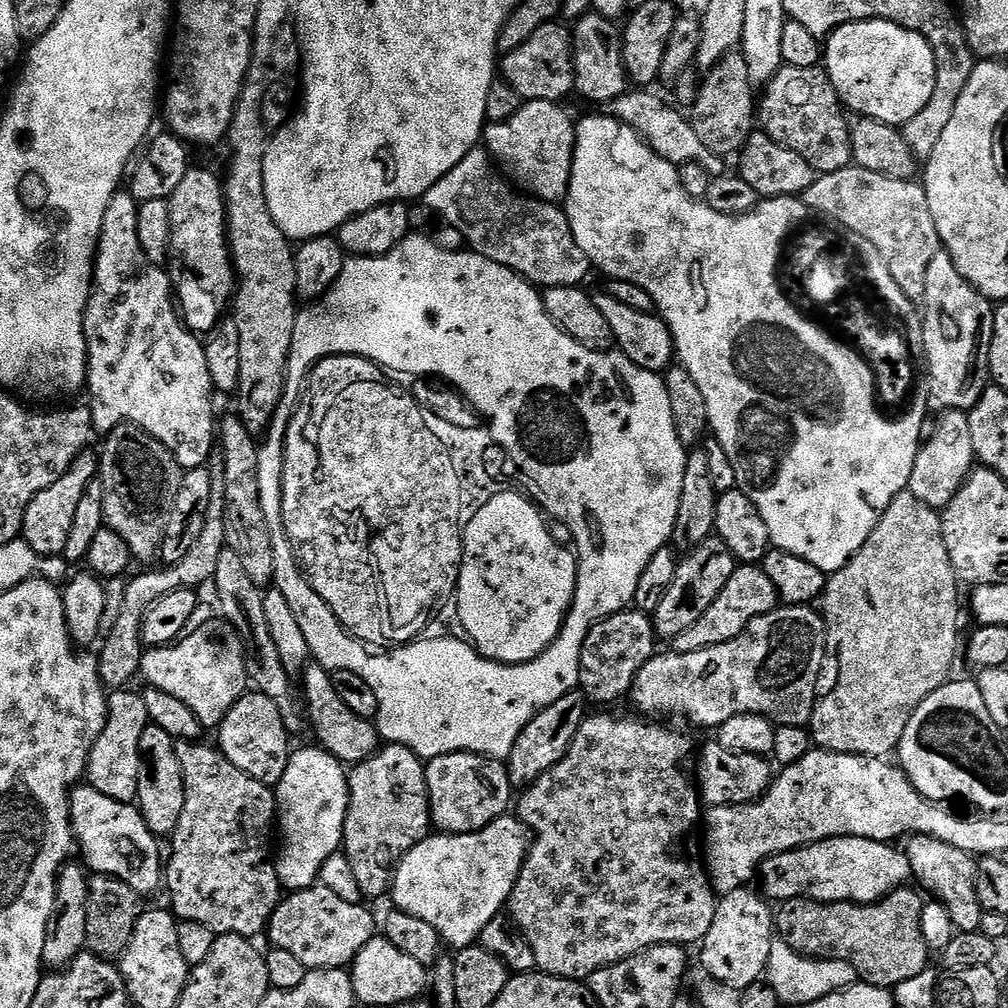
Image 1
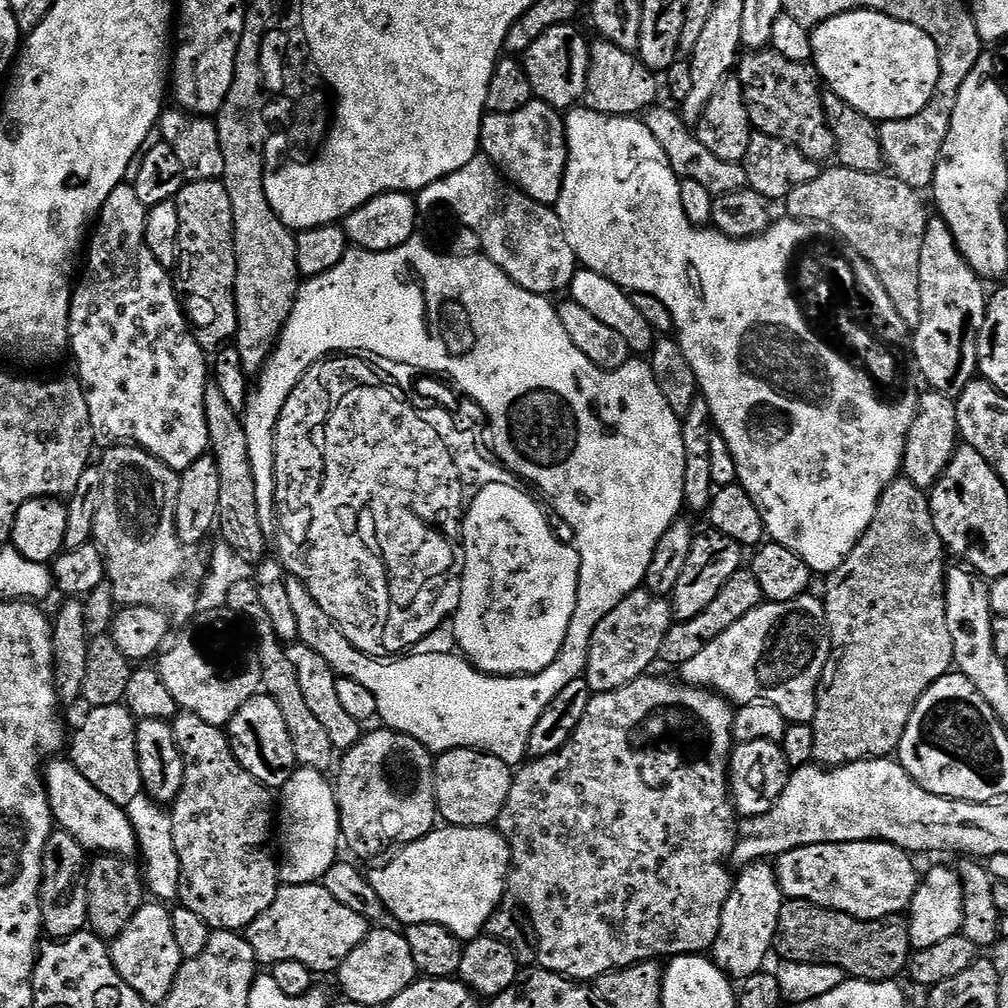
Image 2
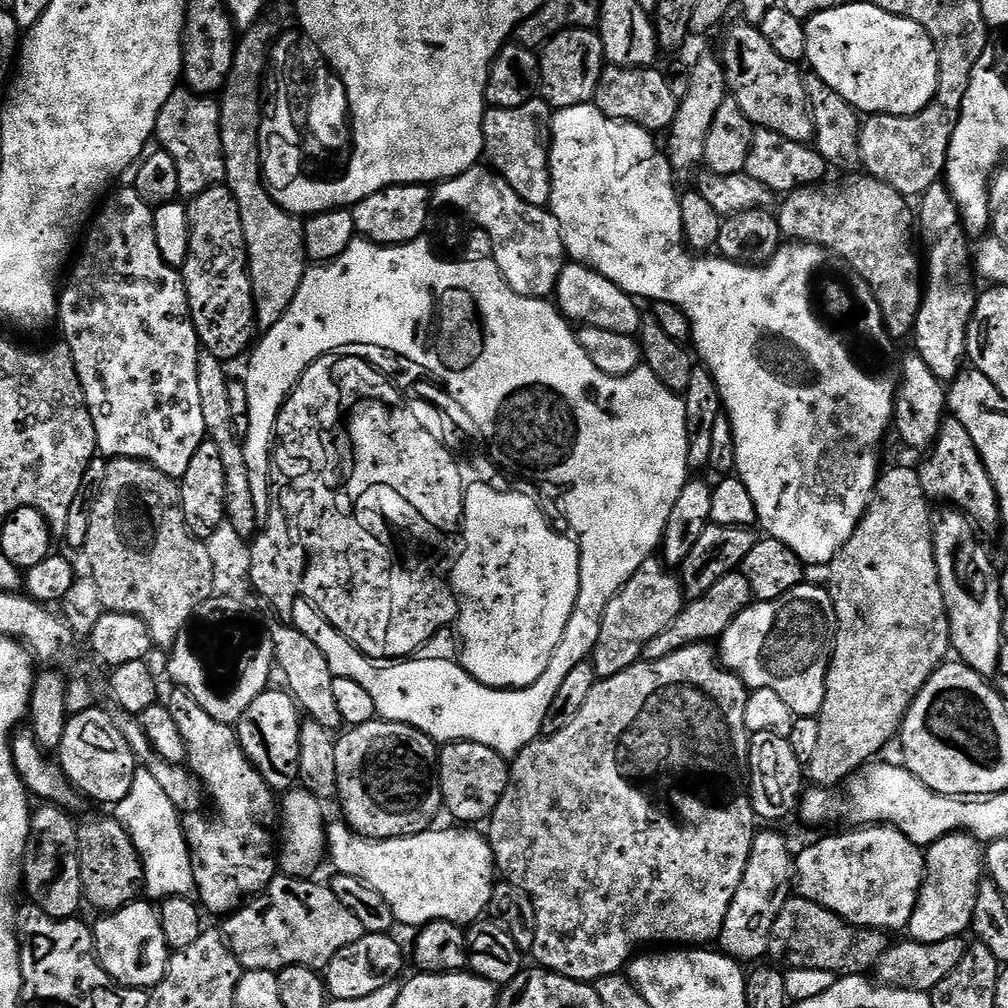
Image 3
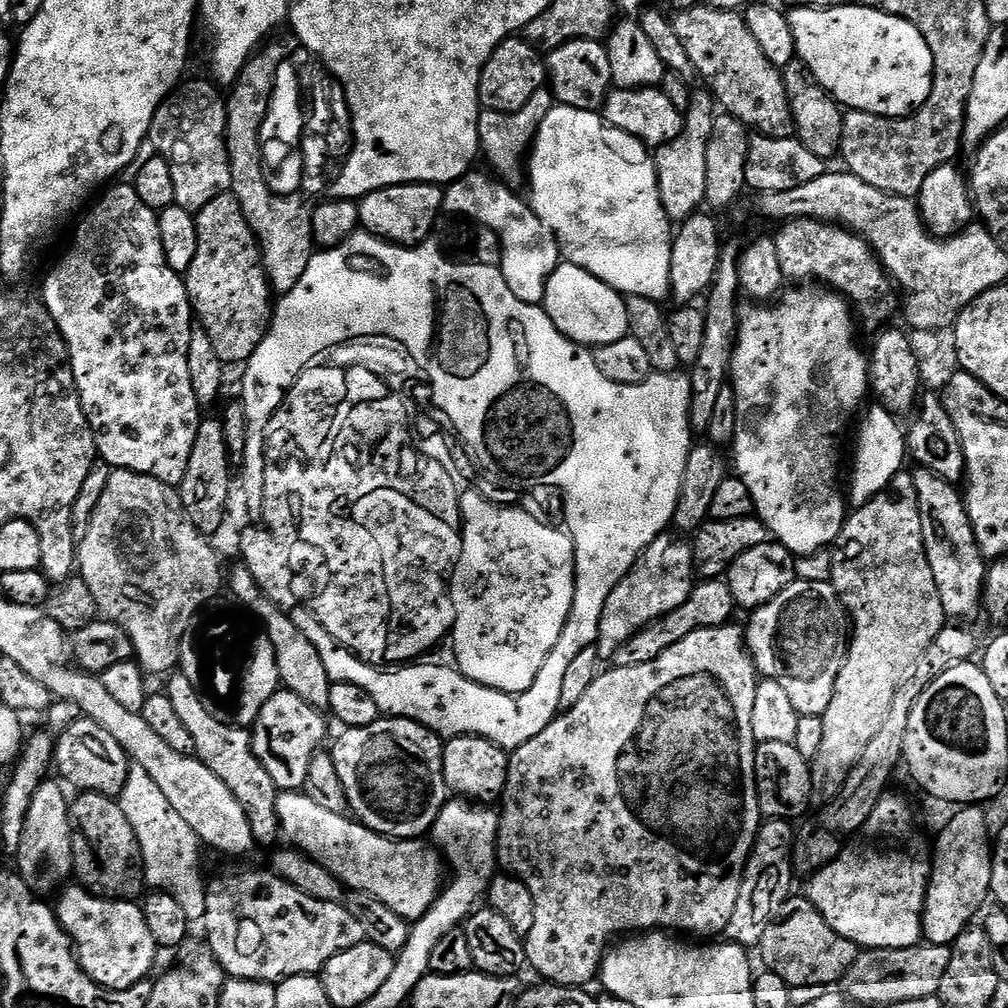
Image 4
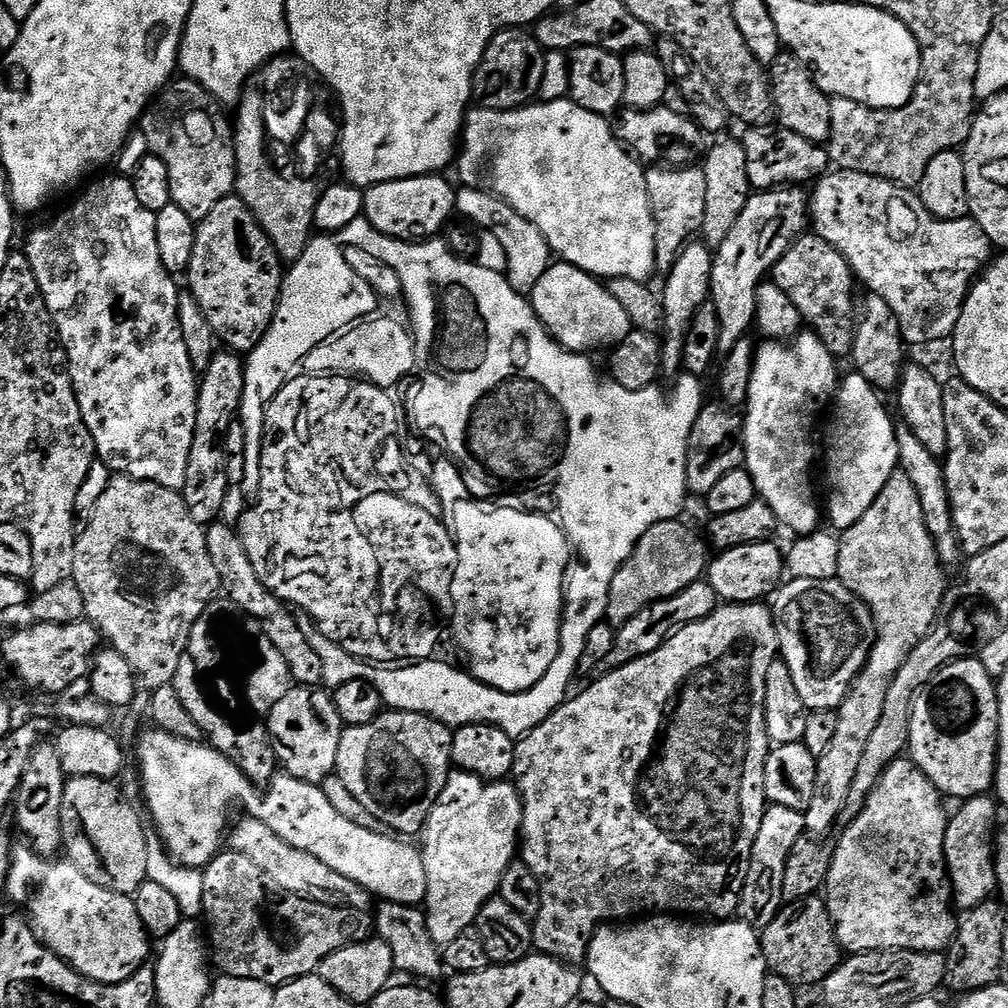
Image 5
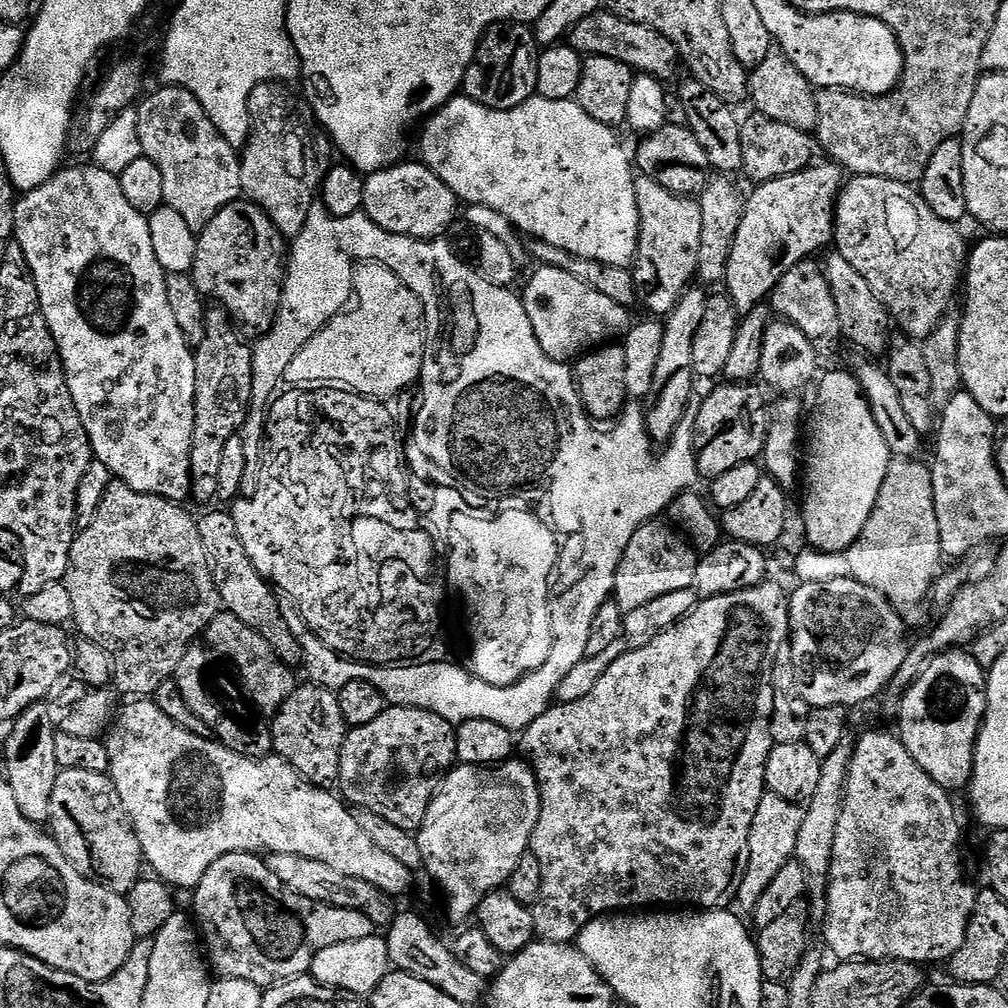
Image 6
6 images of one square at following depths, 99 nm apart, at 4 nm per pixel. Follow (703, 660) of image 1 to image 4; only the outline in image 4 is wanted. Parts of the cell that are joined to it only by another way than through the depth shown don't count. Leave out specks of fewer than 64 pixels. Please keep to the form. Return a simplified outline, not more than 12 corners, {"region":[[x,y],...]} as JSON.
{"region":[[827,579],[755,609],[757,673],[823,716],[850,643]]}

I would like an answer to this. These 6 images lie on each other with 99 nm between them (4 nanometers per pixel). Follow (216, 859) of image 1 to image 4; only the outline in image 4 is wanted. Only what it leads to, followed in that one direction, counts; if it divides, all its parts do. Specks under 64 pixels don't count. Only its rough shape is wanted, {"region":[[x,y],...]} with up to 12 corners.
{"region":[[179,670],[166,691],[194,755],[240,800],[257,845],[281,835],[247,728],[218,722]]}

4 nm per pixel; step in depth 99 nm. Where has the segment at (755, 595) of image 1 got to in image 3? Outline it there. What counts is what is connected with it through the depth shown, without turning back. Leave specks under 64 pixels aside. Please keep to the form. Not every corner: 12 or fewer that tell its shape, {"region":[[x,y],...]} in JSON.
{"region":[[737,570],[646,646],[643,659],[670,658],[686,646],[719,641],[753,600]]}

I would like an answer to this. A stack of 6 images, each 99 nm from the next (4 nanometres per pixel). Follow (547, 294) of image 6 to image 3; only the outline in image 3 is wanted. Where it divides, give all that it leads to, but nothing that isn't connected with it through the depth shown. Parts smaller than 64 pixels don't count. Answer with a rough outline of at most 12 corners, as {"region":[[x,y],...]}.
{"region":[[565,263],[554,300],[573,325],[635,337],[637,301]]}

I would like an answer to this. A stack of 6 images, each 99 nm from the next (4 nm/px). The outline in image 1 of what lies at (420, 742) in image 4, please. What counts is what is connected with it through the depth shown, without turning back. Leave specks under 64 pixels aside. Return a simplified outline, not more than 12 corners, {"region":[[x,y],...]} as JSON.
{"region":[[385,743],[347,773],[342,850],[387,897],[429,835],[426,764]]}

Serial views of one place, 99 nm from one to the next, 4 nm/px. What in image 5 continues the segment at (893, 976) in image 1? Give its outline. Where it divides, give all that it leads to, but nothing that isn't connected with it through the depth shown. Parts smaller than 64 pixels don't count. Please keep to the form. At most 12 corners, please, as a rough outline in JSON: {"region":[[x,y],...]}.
{"region":[[825,897],[785,903],[762,930],[771,975],[823,985],[842,949]]}

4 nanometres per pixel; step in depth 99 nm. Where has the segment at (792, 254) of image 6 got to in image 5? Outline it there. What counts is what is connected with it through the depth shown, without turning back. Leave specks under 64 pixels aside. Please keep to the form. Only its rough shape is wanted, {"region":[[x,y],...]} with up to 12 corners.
{"region":[[803,187],[749,196],[712,258],[718,353],[753,331],[773,266],[805,235]]}

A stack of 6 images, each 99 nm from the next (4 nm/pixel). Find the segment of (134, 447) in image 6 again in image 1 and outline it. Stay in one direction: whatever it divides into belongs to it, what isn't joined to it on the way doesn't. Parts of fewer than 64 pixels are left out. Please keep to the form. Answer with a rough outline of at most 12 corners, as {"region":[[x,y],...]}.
{"region":[[102,218],[84,310],[92,426],[181,469],[218,440],[205,345],[138,242]]}

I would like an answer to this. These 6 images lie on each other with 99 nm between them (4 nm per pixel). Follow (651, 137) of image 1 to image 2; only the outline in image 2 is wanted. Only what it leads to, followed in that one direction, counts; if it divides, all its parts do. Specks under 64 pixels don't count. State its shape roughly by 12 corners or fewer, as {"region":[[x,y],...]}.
{"region":[[675,107],[643,122],[681,180],[714,198],[748,187],[743,163],[722,162]]}

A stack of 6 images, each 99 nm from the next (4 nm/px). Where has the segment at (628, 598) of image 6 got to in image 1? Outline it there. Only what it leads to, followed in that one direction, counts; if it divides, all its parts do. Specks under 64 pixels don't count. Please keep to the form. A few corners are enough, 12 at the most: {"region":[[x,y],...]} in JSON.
{"region":[[647,612],[599,620],[582,642],[579,691],[592,705],[631,693],[657,655]]}

